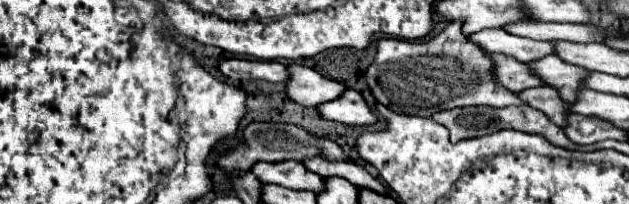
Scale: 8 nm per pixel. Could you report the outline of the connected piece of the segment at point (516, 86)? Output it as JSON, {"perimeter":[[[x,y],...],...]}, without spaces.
{"perimeter":[[[492,54],[492,60],[496,62],[496,80],[500,80],[506,88],[514,92],[522,92],[526,88],[544,86],[544,80],[532,72],[532,68],[524,62],[518,62],[516,58],[510,58],[506,54]]]}

